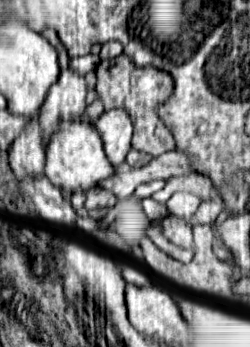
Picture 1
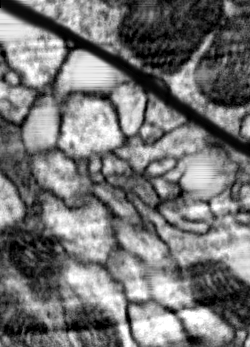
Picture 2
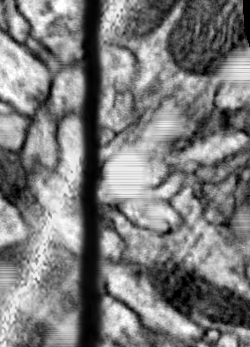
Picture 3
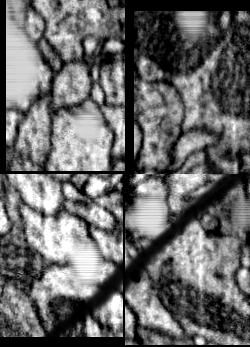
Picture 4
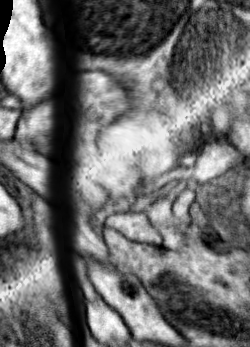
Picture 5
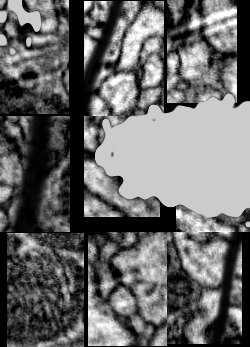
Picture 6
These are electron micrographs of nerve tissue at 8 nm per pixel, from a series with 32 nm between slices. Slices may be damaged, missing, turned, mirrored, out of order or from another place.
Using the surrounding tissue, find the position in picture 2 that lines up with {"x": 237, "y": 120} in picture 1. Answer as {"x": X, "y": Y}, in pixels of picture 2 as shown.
{"x": 232, "y": 123}

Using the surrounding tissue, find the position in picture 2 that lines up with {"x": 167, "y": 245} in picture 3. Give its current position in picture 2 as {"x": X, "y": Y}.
{"x": 205, "y": 247}

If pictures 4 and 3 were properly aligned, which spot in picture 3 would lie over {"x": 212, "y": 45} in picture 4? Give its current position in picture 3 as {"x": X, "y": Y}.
{"x": 170, "y": 5}

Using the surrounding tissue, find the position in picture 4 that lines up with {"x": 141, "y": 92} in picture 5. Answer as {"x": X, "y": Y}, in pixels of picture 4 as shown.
{"x": 192, "y": 106}

